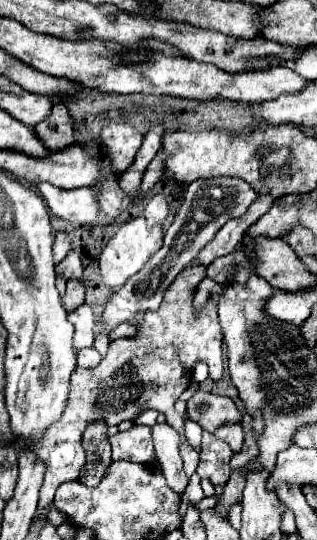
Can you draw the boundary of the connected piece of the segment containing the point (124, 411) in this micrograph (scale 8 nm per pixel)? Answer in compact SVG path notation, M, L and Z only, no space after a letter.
M203 267L185 269L173 285L165 291L161 307L157 311L147 311L143 319L135 325L137 333L133 337L117 339L109 345L109 353L101 359L95 369L77 367L71 375L69 399L65 411L49 435L39 447L39 457L45 461L45 481L39 497L37 517L43 521L45 509L51 507L57 487L65 481L79 479L85 459L77 459L77 449L81 449L83 431L91 423L119 425L123 419L135 419L139 407L155 409L165 415L165 421L175 429L183 431L186 417L173 405L179 395L189 387L193 367L197 361L203 361L211 369L211 379L219 381L223 375L223 335L217 321L217 307L213 301L207 301L205 309L195 315L193 311L193 289L205 277Z

